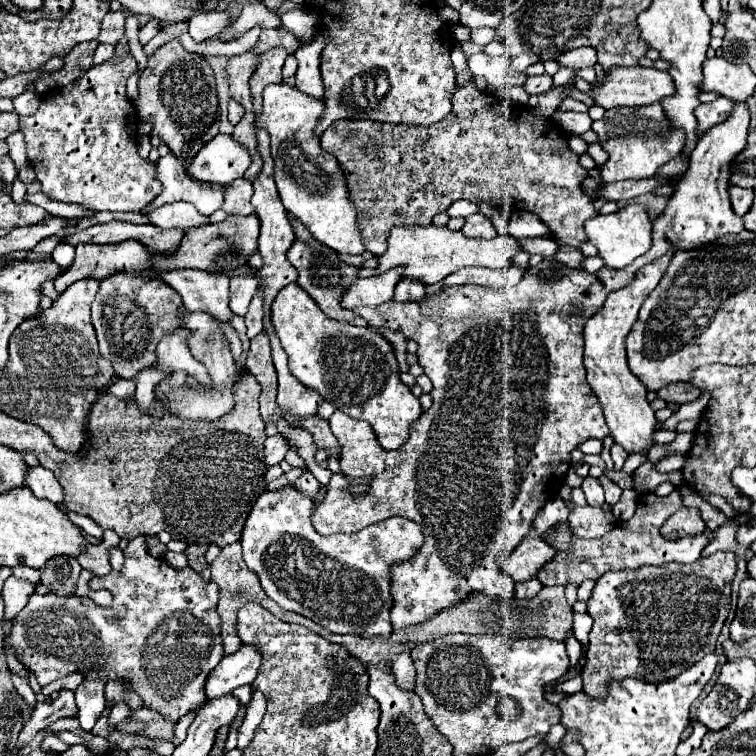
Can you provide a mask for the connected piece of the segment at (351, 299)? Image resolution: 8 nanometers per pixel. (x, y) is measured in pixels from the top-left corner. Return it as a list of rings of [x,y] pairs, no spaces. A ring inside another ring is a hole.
[[[403,267],[391,268],[385,274],[371,276],[371,278],[357,278],[347,292],[343,292],[343,308],[355,306],[377,306],[383,302],[393,300],[395,284],[401,280]]]

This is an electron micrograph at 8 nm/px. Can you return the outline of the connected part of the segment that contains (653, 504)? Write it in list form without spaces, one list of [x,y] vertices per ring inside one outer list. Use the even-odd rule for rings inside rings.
[[[673,490],[669,496],[661,498],[655,494],[645,494],[643,504],[637,506],[635,516],[629,522],[617,522],[613,530],[609,530],[605,536],[597,540],[579,540],[573,538],[573,550],[571,552],[559,552],[551,562],[547,562],[537,578],[543,586],[567,586],[571,582],[581,584],[583,580],[599,580],[609,570],[625,570],[625,568],[639,568],[645,564],[667,564],[667,562],[681,562],[691,564],[701,558],[703,548],[713,540],[713,532],[705,530],[699,536],[683,538],[683,540],[665,540],[659,532],[663,522],[675,514],[675,510],[683,508],[683,494],[681,490]]]

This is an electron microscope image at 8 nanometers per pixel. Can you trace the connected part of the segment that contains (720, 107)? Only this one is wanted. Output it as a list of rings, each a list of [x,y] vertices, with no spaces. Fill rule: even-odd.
[[[719,96],[713,102],[699,104],[697,110],[695,110],[695,116],[697,116],[697,122],[699,122],[699,130],[707,130],[707,128],[719,124],[719,120],[725,120],[727,112],[731,112],[733,106],[735,106],[735,102],[729,100],[729,98],[723,98],[723,96]]]

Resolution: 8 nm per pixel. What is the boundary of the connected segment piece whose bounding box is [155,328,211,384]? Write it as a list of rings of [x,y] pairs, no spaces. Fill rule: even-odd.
[[[177,328],[177,330],[165,334],[155,352],[157,354],[155,368],[171,370],[171,372],[183,370],[183,372],[195,376],[201,384],[211,384],[211,378],[207,376],[207,368],[201,362],[197,362],[193,358],[193,354],[189,352],[189,346],[187,346],[189,334],[191,332],[183,330],[183,328]]]

